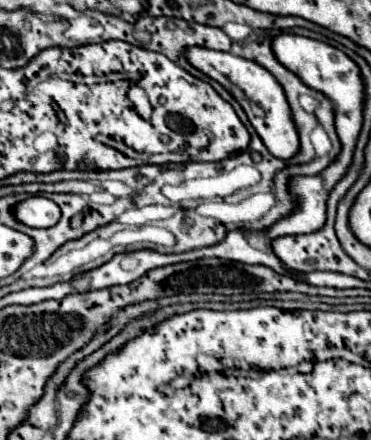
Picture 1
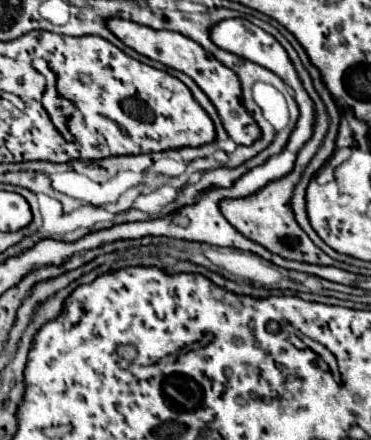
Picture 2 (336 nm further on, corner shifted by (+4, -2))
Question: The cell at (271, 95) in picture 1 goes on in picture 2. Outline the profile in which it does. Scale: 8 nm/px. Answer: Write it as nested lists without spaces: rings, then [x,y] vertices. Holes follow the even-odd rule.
[[[108,18],[106,28],[116,38],[120,38],[126,46],[136,50],[138,54],[142,54],[142,56],[146,56],[150,60],[156,60],[156,62],[160,62],[160,64],[164,64],[168,68],[180,70],[186,76],[190,76],[200,86],[200,90],[210,98],[210,102],[214,104],[214,108],[216,108],[216,112],[218,112],[218,116],[220,116],[220,120],[224,124],[226,134],[236,144],[246,144],[248,146],[248,144],[252,144],[256,140],[256,136],[260,136],[260,130],[256,128],[254,118],[246,112],[246,108],[244,108],[244,104],[240,100],[240,80],[238,80],[238,76],[230,68],[220,64],[214,56],[208,56],[208,52],[204,52],[204,48],[200,48],[200,44],[196,44],[194,40],[190,40],[190,38],[178,34],[178,32],[154,30],[154,28],[124,20],[124,18]]]

